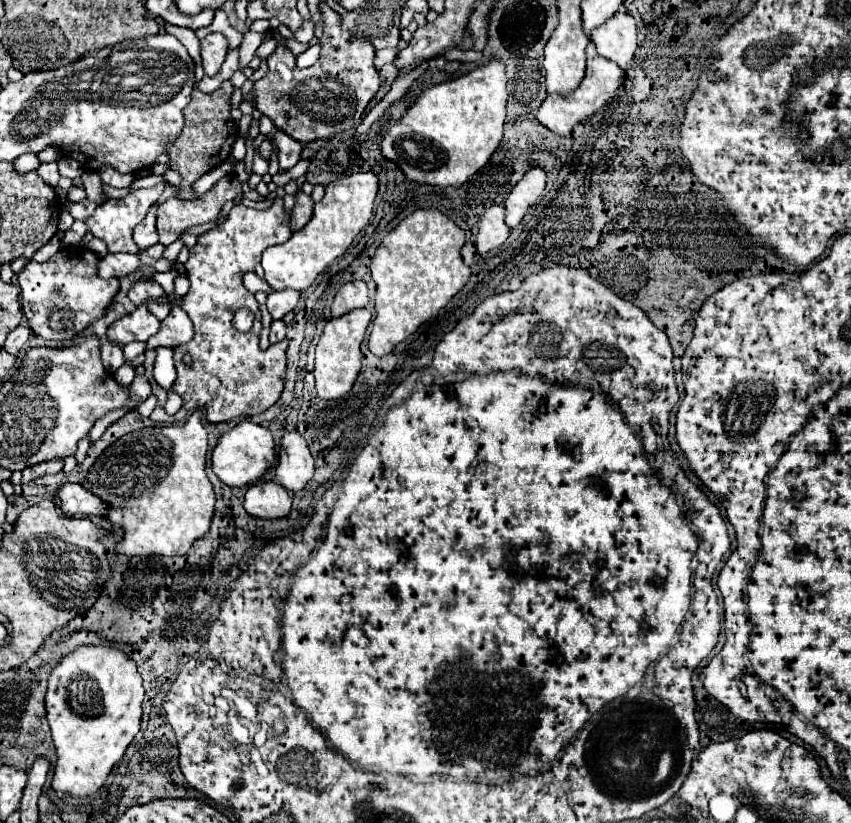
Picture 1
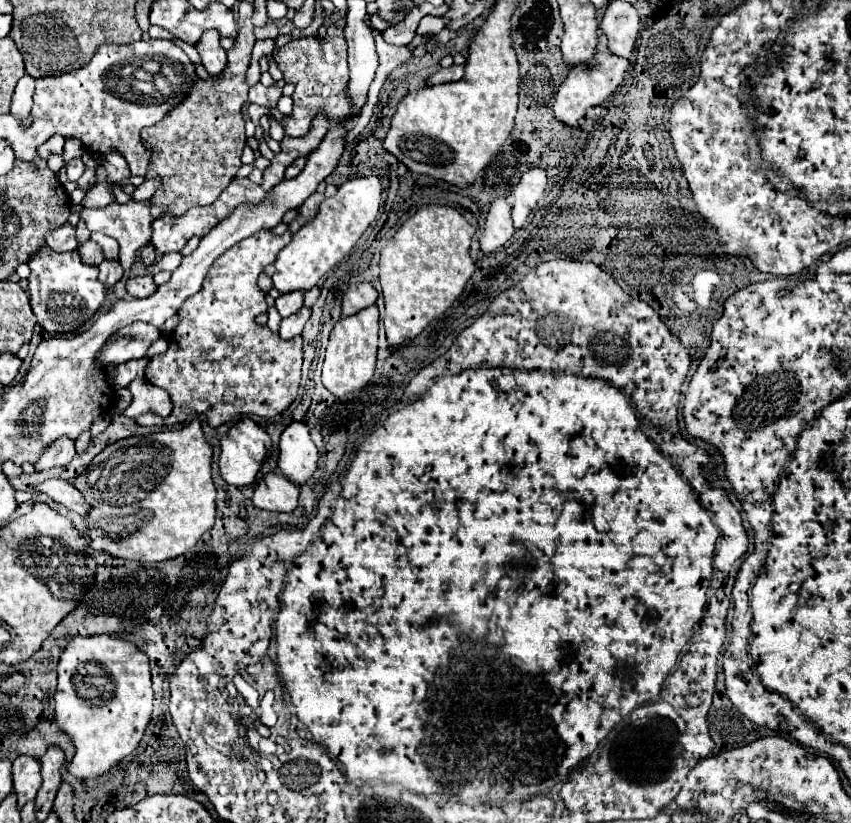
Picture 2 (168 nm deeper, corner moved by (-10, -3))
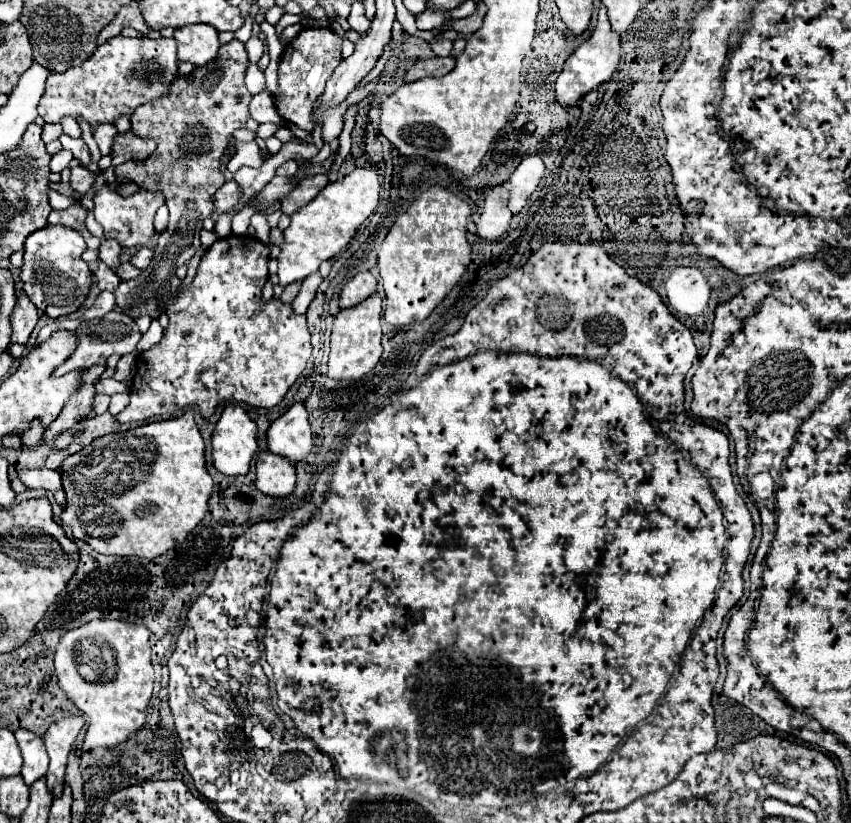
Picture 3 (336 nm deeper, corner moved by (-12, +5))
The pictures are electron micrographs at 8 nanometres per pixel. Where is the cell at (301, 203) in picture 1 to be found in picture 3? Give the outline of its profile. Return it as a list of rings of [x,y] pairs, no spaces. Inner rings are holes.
[[[316,175],[316,177],[304,179],[294,189],[294,193],[290,193],[290,195],[286,195],[286,199],[282,199],[282,213],[294,215],[300,207],[310,203],[326,185],[328,185],[328,177],[326,175]]]

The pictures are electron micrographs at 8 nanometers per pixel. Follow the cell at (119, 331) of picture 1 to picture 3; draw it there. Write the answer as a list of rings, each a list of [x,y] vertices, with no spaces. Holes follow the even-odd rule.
[[[110,311],[108,315],[100,317],[100,319],[92,319],[92,321],[86,321],[82,323],[78,329],[76,329],[76,335],[78,335],[78,347],[76,351],[70,355],[70,359],[60,365],[56,369],[56,375],[62,375],[62,373],[68,373],[68,371],[74,371],[74,369],[80,369],[80,367],[92,367],[92,365],[106,365],[106,359],[110,355],[128,355],[136,349],[136,343],[142,339],[142,333],[136,325],[136,321],[120,311]]]

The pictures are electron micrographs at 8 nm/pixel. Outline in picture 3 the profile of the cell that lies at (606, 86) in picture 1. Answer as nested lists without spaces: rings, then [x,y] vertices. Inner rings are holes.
[[[600,7],[598,11],[598,25],[594,29],[594,33],[590,35],[590,39],[586,43],[582,43],[564,63],[564,69],[558,77],[558,93],[556,93],[556,101],[564,107],[574,107],[578,105],[578,101],[590,93],[592,89],[598,89],[602,83],[606,83],[612,73],[618,69],[622,57],[622,47],[620,47],[620,37],[610,29],[608,17],[606,17],[606,9]]]

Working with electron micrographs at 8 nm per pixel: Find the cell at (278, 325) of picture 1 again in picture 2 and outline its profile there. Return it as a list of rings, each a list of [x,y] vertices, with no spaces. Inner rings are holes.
[[[300,307],[300,311],[296,315],[292,315],[288,319],[282,319],[282,323],[280,323],[280,337],[292,339],[292,337],[300,335],[302,329],[304,329],[304,323],[310,317],[310,311],[312,311],[310,307]]]

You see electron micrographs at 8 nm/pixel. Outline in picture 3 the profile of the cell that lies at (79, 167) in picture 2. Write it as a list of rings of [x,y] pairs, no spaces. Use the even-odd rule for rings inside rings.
[[[62,135],[60,137],[60,143],[64,149],[72,151],[72,155],[82,161],[84,165],[92,165],[92,157],[90,157],[90,151],[88,151],[88,145],[82,141],[82,139],[72,139],[68,135]]]

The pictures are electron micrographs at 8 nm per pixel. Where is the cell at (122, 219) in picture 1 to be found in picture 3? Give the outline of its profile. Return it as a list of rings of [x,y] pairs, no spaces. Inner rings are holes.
[[[102,187],[94,197],[94,217],[102,225],[106,239],[116,239],[122,247],[142,247],[154,235],[152,219],[160,205],[164,205],[164,197],[160,193],[140,189],[132,197],[122,197],[112,193],[108,187]]]

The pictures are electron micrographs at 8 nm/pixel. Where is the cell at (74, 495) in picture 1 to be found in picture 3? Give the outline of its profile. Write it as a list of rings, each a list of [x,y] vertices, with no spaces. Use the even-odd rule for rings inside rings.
[[[30,469],[30,471],[20,471],[20,481],[30,487],[30,489],[48,489],[54,493],[54,499],[58,505],[66,505],[66,493],[62,489],[62,475],[60,471],[50,471],[50,469]]]

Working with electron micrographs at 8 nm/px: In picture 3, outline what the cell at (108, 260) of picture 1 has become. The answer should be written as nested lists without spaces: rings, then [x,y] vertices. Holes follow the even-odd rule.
[[[98,261],[98,269],[96,269],[96,283],[102,291],[114,291],[120,283],[120,277],[104,263],[104,261]]]

